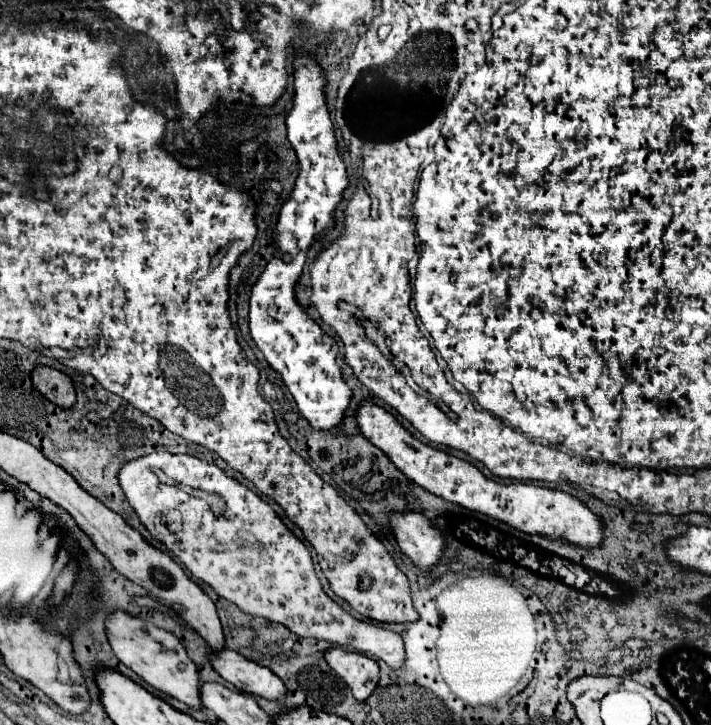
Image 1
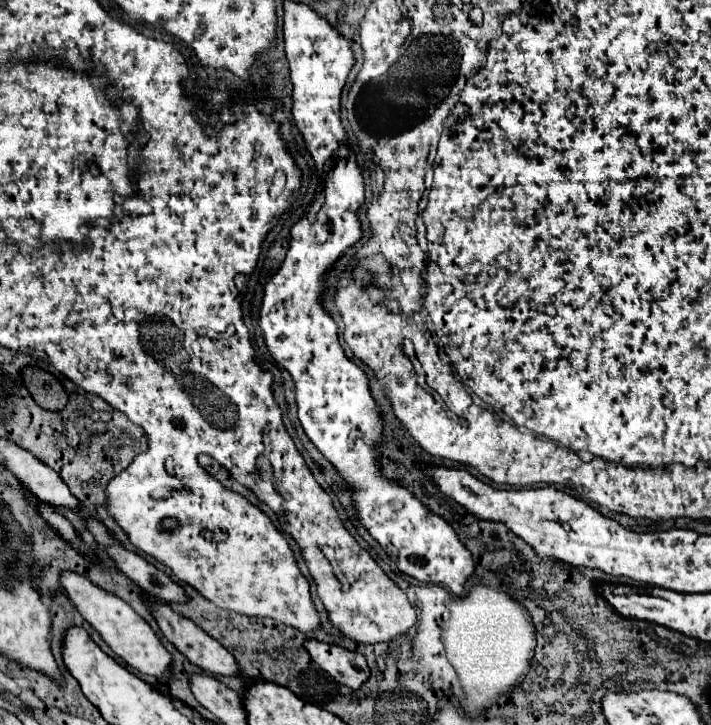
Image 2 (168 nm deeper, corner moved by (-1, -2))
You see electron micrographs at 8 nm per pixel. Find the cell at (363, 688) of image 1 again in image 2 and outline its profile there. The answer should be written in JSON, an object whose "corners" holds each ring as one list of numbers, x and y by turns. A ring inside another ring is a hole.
{"corners":[[307,638,303,648,311,654,313,662,319,664,335,682,349,686,351,690,357,690,369,678,369,666,359,652,319,642,315,638]]}

